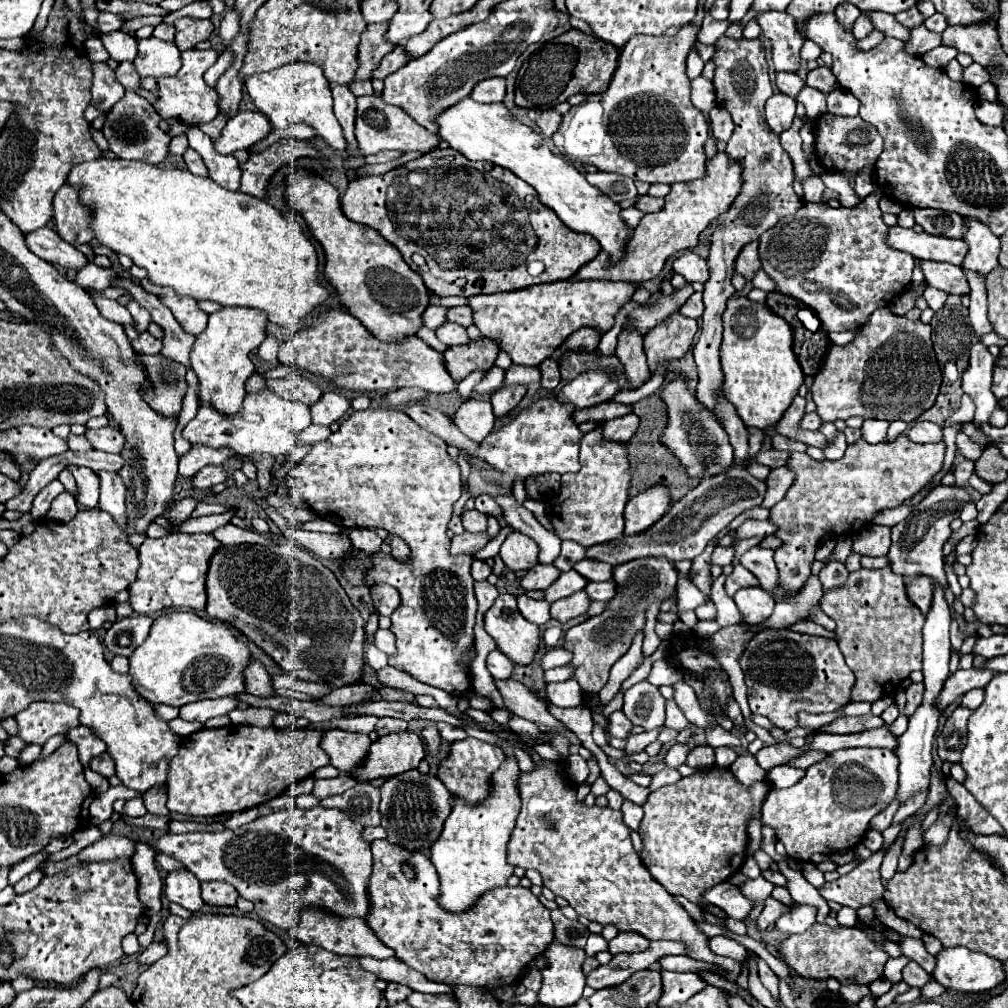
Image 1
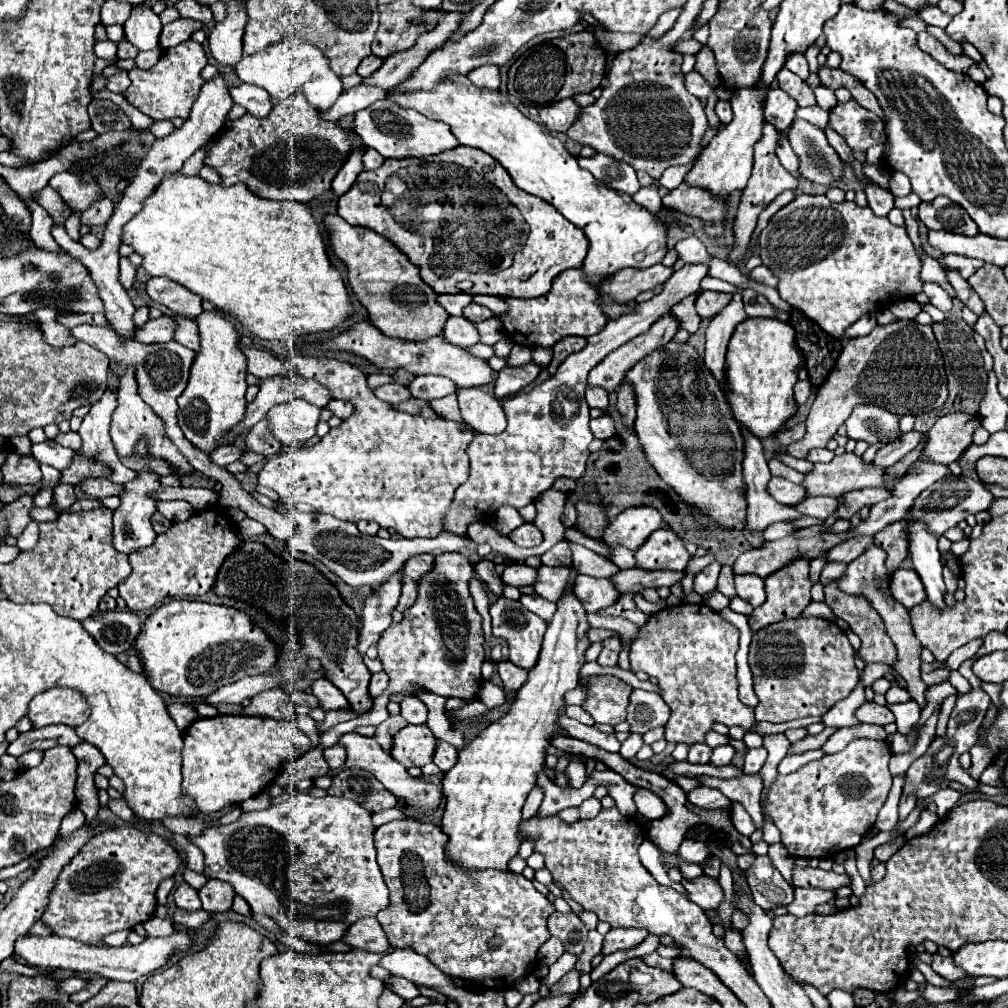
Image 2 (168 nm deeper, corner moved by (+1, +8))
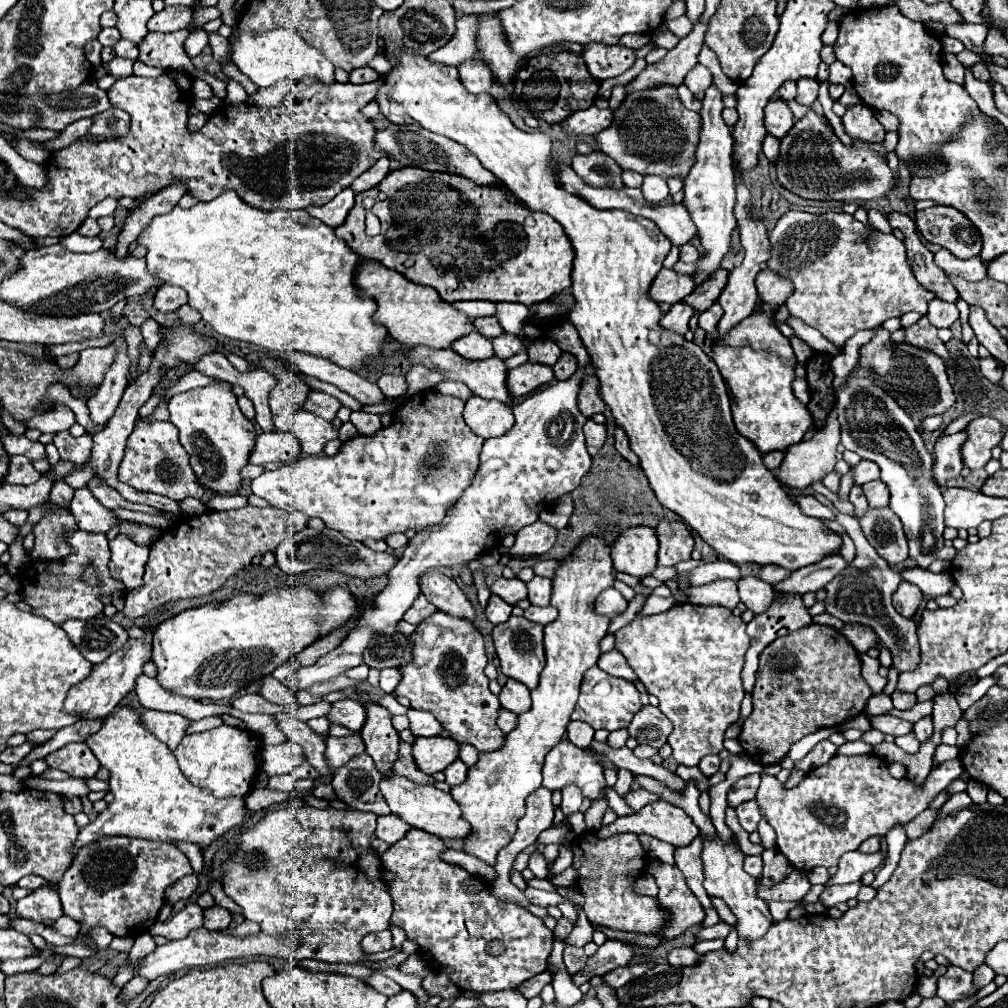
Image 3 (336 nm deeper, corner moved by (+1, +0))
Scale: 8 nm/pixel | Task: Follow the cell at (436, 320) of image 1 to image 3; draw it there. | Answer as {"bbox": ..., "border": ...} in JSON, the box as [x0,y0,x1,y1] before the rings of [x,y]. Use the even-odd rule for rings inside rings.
{"bbox":[452,300,496,318],"border":[[[472,300],[472,302],[456,302],[452,304],[456,310],[464,312],[470,318],[478,318],[478,316],[494,316],[496,314],[496,306],[494,302],[488,300]]]}

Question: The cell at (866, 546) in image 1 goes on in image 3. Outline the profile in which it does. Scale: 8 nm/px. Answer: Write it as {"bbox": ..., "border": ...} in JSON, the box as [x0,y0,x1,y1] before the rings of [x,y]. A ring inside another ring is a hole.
{"bbox":[776,554,848,594],"border":[[[840,554],[826,556],[824,560],[808,566],[808,568],[800,568],[800,570],[792,572],[790,578],[786,578],[784,582],[780,582],[776,586],[776,590],[778,592],[796,592],[796,594],[816,592],[816,590],[824,588],[830,580],[834,580],[846,566],[848,566],[848,562]]]}

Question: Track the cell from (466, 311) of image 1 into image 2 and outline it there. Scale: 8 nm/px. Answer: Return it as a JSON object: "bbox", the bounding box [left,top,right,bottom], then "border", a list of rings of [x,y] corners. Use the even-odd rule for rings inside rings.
{"bbox":[464,304,494,322],"border":[[[470,304],[466,310],[464,310],[464,316],[470,320],[470,322],[482,322],[482,320],[488,320],[488,318],[492,318],[494,314],[486,308],[486,306],[478,306],[478,304]]]}

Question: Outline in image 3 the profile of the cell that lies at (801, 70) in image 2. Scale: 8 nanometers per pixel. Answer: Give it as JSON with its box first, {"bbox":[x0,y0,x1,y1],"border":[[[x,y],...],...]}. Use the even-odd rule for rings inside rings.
{"bbox":[796,78,818,106],"border":[[[800,78],[798,80],[798,96],[796,102],[810,106],[818,96],[818,80],[814,78]]]}

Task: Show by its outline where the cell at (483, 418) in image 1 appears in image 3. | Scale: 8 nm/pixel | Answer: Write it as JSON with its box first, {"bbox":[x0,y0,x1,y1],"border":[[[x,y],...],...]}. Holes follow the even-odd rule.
{"bbox":[462,396,514,440],"border":[[[470,396],[462,414],[470,430],[484,440],[504,436],[514,424],[512,408],[508,404],[480,396]]]}

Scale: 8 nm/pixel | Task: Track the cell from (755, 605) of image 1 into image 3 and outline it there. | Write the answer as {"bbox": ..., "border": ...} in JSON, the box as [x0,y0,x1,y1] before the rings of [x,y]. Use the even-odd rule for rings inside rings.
{"bbox":[738,576,774,614],"border":[[[754,576],[740,578],[738,580],[738,592],[740,592],[740,600],[754,614],[766,612],[774,600],[774,588],[770,584],[766,584],[764,580],[758,580]]]}

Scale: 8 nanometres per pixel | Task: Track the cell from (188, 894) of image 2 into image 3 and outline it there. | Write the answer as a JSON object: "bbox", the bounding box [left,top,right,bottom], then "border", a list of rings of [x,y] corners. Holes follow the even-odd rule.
{"bbox":[150,904,202,940],"border":[[[188,904],[184,906],[174,918],[166,920],[166,922],[156,922],[154,924],[154,932],[150,932],[152,936],[164,936],[168,940],[180,940],[186,938],[192,930],[200,928],[202,922],[202,908],[198,904]]]}

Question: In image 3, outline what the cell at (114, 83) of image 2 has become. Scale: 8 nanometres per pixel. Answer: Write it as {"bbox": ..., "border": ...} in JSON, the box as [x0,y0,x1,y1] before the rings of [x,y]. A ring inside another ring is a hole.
{"bbox":[104,58,132,80],"border":[[[114,58],[110,62],[104,64],[104,68],[108,70],[108,74],[114,78],[114,80],[120,80],[120,78],[126,78],[132,74],[132,60],[124,60],[124,58]]]}

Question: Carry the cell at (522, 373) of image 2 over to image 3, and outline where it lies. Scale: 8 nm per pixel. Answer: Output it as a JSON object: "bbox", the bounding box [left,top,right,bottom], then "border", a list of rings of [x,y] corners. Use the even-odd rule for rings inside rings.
{"bbox":[508,362,554,398],"border":[[[526,362],[514,370],[508,372],[508,390],[510,396],[520,398],[530,394],[532,390],[536,390],[542,384],[548,384],[554,378],[552,368],[544,366],[544,364],[532,364]]]}

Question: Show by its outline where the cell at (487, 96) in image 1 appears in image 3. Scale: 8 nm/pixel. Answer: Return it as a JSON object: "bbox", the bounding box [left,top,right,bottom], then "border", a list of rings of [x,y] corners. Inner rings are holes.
{"bbox":[458,60,496,94],"border":[[[466,60],[458,66],[460,72],[460,80],[462,84],[468,88],[468,92],[472,94],[480,94],[480,92],[488,92],[492,88],[492,84],[496,82],[492,76],[492,70],[486,64],[476,64],[474,60]]]}

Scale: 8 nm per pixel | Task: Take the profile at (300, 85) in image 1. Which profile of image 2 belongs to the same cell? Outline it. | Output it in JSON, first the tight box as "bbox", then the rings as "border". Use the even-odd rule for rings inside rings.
{"bbox":[236,36,342,112],"border":[[[288,36],[282,42],[270,44],[268,48],[256,54],[242,56],[242,60],[236,64],[236,74],[242,82],[258,84],[264,90],[268,90],[274,98],[274,104],[286,100],[294,90],[302,90],[316,110],[328,112],[336,98],[342,94],[342,82],[330,70],[328,58],[314,44],[300,36]]]}

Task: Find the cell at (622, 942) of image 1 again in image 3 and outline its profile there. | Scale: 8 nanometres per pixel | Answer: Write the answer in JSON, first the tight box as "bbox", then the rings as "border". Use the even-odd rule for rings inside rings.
{"bbox":[578,940,636,986],"border":[[[606,940],[598,948],[598,952],[588,958],[586,968],[582,972],[578,972],[580,986],[584,982],[588,982],[592,976],[602,976],[602,974],[606,974],[618,966],[630,964],[634,956],[636,956],[636,946],[620,942],[620,940]]]}

